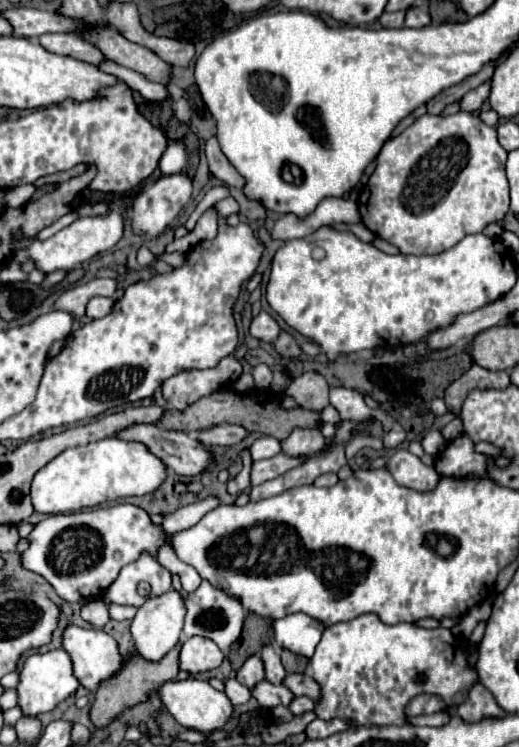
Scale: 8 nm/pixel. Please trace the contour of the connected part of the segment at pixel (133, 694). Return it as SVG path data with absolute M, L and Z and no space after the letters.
M175 645L175 649L171 649L171 653L167 653L167 657L163 657L157 663L147 661L147 659L143 659L139 655L133 655L129 659L125 659L123 669L119 669L119 673L115 673L115 677L109 677L107 681L103 681L103 685L99 685L95 705L91 709L91 721L97 727L105 727L125 707L131 707L131 705L135 705L139 701L145 701L149 697L149 691L157 689L167 679L175 679L177 673L179 673L179 649L181 649L181 645Z

